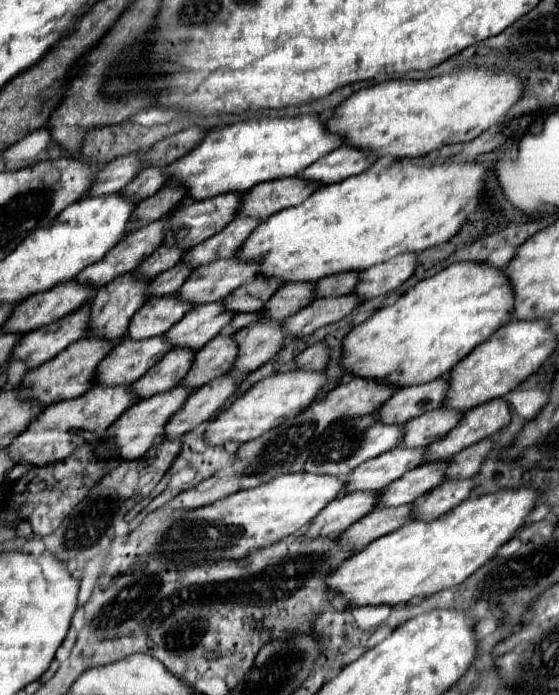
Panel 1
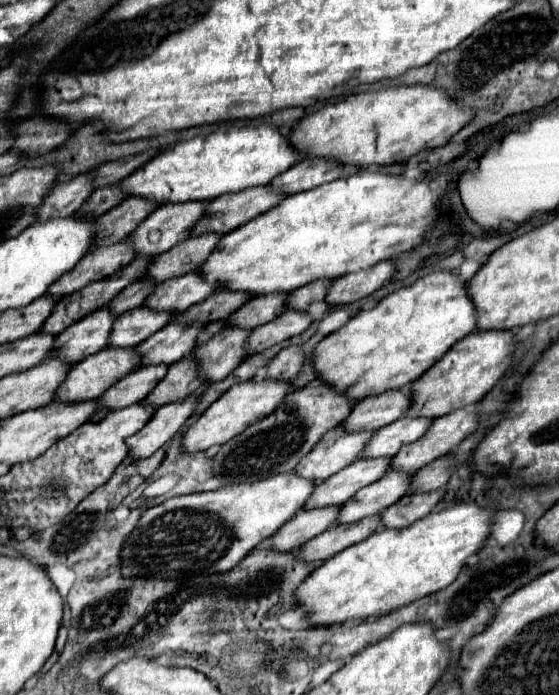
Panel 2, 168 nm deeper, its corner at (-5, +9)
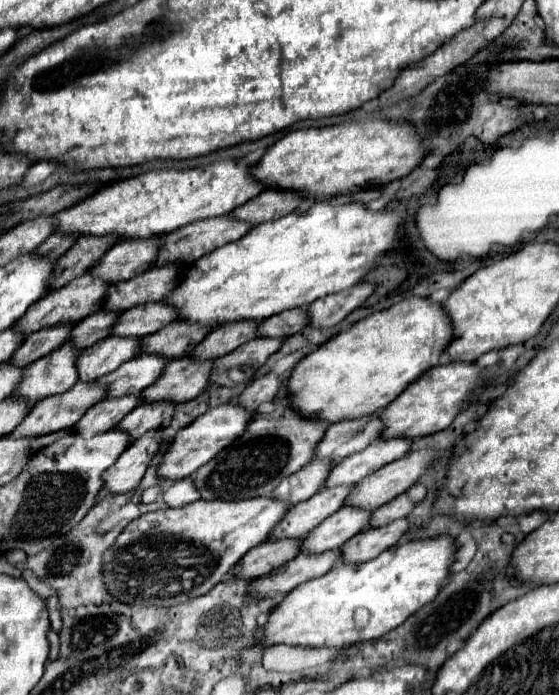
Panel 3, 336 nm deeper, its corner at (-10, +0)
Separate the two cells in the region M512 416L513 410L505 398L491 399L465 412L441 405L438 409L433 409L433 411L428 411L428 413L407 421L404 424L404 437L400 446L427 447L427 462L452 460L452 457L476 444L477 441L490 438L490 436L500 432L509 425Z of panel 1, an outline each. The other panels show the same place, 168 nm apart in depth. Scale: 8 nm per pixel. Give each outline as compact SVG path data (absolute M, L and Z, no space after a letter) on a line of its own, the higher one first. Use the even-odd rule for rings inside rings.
M505 398L491 399L464 412L459 425L445 437L427 445L426 461L452 460L467 447L490 438L505 428L512 419L513 410Z
M441 405L438 409L414 417L404 424L404 437L400 446L427 447L459 425L462 416L464 412Z

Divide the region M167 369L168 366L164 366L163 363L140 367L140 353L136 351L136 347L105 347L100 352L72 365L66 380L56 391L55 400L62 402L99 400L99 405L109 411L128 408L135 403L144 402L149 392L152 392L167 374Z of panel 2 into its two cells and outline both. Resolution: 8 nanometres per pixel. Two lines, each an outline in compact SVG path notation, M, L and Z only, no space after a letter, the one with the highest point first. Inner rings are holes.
M136 347L130 348L108 348L92 354L78 364L72 365L64 383L60 384L60 389L56 391L56 401L76 402L87 400L99 400L99 396L116 384L121 378L128 376L133 370L140 367L140 353Z
M163 363L137 367L128 376L121 378L105 390L99 396L99 405L114 411L144 402L149 392L152 392L157 383L167 374L167 369L168 366L164 366Z

